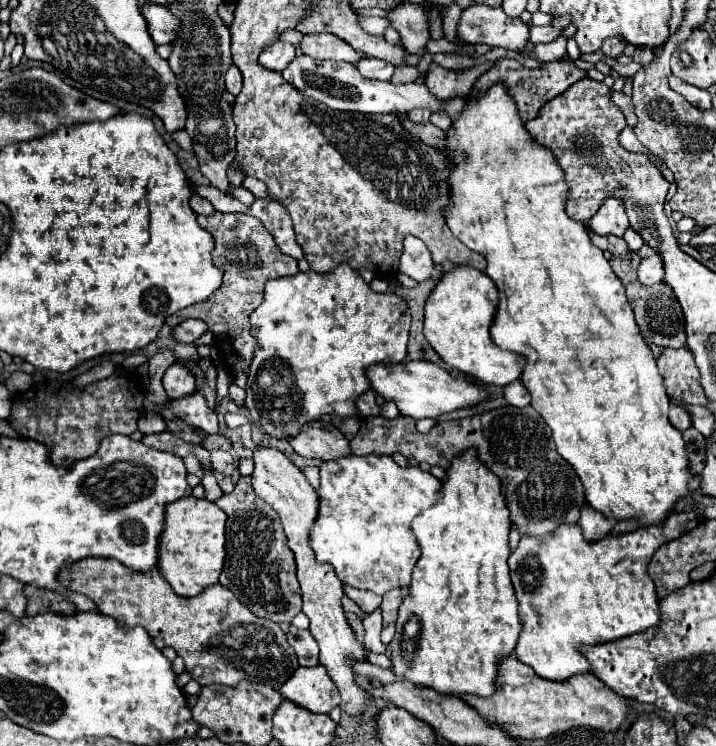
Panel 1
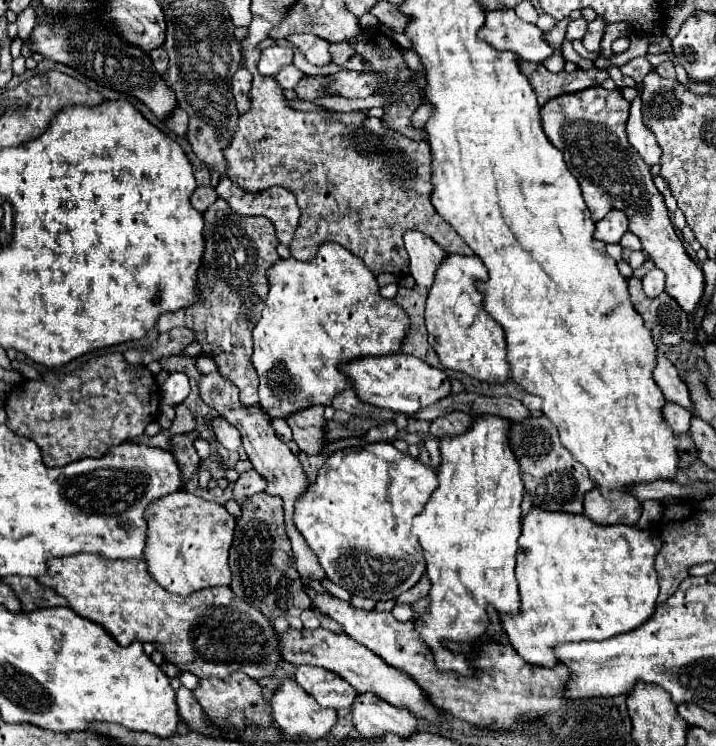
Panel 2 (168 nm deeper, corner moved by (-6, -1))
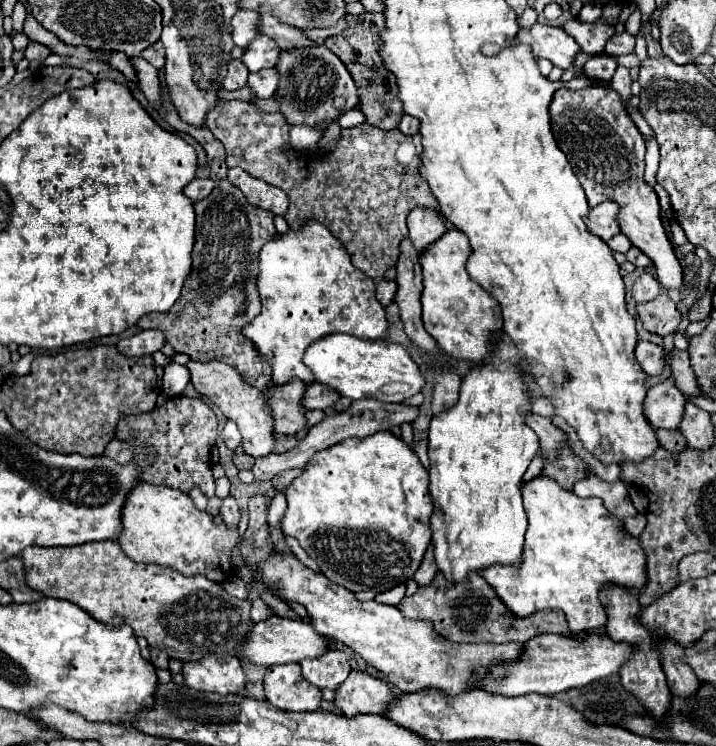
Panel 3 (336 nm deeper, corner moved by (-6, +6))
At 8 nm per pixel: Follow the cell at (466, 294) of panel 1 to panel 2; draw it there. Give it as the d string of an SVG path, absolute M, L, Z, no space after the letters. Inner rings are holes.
M451 253L441 261L427 295L425 325L429 343L437 351L443 367L467 373L479 381L503 383L509 377L505 335L501 325L483 309L483 297L475 287L475 279L487 279L487 269L479 257Z

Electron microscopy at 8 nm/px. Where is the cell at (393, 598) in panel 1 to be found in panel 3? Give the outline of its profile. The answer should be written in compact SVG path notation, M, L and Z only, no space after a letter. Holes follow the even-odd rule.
M429 546L417 574L413 576L413 580L419 586L429 586L429 582L435 578L435 574L437 574L437 566L435 566L435 558L433 558L433 546Z

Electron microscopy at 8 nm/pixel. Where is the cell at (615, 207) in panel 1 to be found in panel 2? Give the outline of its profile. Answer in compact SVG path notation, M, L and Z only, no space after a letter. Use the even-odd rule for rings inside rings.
M613 209L601 221L595 223L597 229L595 229L593 237L603 243L619 243L621 235L627 231L627 225L629 225L629 221L627 221L625 213L619 209Z

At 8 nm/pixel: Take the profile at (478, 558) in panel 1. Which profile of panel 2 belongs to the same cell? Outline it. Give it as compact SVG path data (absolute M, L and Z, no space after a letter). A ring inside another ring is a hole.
M471 415L473 425L461 435L441 437L439 451L441 451L441 465L435 469L439 487L433 491L431 499L427 501L425 509L413 517L411 533L417 535L425 561L427 573L431 579L431 607L429 613L419 615L415 619L417 633L425 639L429 649L435 655L435 665L439 669L451 669L457 673L465 673L471 677L475 671L471 661L459 653L447 651L441 641L457 641L457 643L473 643L477 641L487 625L487 605L493 605L497 613L517 613L519 607L519 591L515 579L515 553L519 549L517 539L521 535L521 499L523 499L523 481L521 481L521 467L509 443L509 419L495 417L495 415Z

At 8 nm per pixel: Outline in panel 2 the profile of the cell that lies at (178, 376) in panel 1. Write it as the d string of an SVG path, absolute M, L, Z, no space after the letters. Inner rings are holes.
M171 373L161 385L161 403L179 405L189 395L189 379L185 373Z

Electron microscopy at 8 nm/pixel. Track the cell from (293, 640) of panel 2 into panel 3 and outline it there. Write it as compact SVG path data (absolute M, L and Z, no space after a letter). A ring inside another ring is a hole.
M269 616L263 622L257 622L253 626L253 632L249 638L239 646L237 656L249 658L253 664L261 666L273 666L273 664L289 664L289 662L301 662L305 658L319 658L325 654L331 646L331 638L321 638L313 630L313 624L301 620L301 618L281 618L281 616Z

